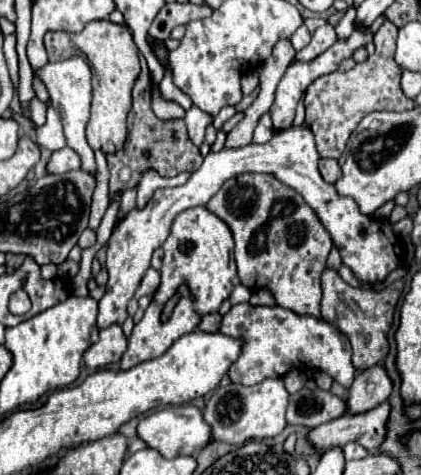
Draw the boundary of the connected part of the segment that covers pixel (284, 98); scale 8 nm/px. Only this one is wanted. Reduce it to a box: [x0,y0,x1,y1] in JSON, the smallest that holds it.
[270,31,374,131]

